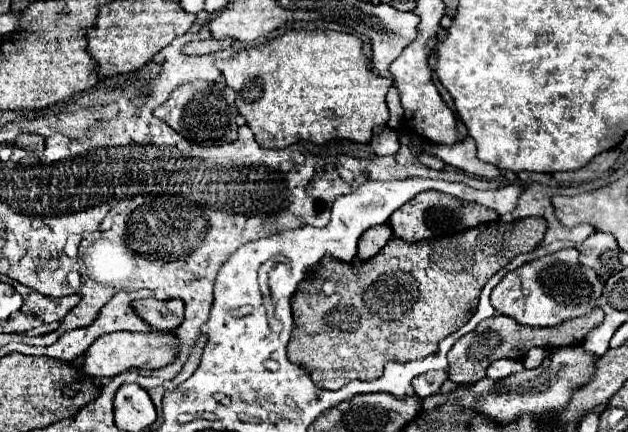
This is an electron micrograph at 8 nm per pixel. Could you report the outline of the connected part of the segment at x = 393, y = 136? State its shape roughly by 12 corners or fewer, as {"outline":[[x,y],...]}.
{"outline":[[388,125],[374,129],[372,149],[390,155],[400,149],[398,131]]}

